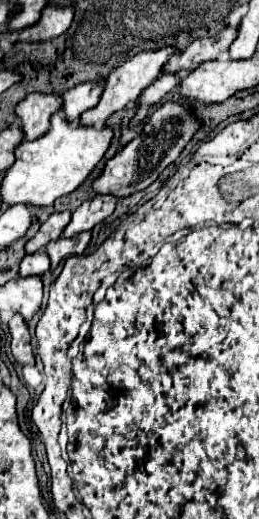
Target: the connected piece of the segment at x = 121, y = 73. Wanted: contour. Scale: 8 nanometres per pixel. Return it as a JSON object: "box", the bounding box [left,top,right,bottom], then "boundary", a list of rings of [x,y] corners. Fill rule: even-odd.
{"box":[79,47,175,127],"boundary":[[[163,47],[163,49],[157,49],[157,51],[143,51],[143,53],[135,55],[133,59],[125,61],[123,65],[119,65],[119,67],[105,79],[105,89],[103,89],[103,93],[101,93],[99,103],[97,103],[93,109],[85,111],[85,113],[81,115],[81,119],[79,119],[79,123],[85,125],[85,127],[93,127],[93,125],[97,125],[97,123],[105,125],[105,121],[107,121],[115,111],[125,109],[129,101],[135,101],[135,99],[139,97],[139,93],[141,93],[145,87],[149,87],[149,85],[159,77],[161,67],[165,65],[165,61],[169,59],[171,53],[175,53],[175,47]]]}

